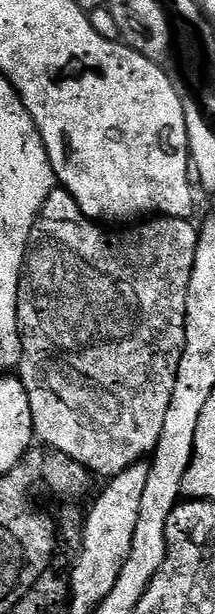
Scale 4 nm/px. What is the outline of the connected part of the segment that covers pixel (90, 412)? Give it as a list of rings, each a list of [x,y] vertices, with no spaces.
[[[55,188],[48,200],[44,200],[44,208],[34,221],[34,231],[26,246],[26,259],[22,261],[22,279],[18,285],[18,327],[22,333],[22,359],[18,361],[16,370],[28,392],[37,441],[51,450],[64,452],[95,475],[119,474],[153,455],[160,440],[160,432],[164,432],[164,416],[168,413],[168,404],[172,404],[172,388],[176,388],[176,372],[180,368],[180,356],[186,339],[188,284],[192,280],[199,231],[199,227],[194,224],[188,218],[154,216],[129,228],[119,229],[122,230],[119,234],[106,235],[102,231],[105,229],[94,219],[86,218],[84,212],[80,212],[76,200],[72,200],[69,192],[61,188]]]

